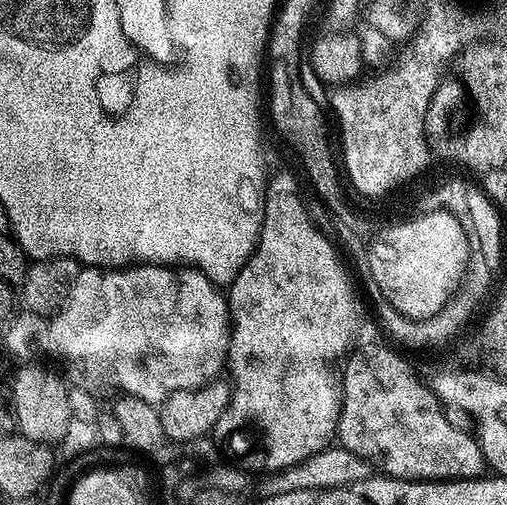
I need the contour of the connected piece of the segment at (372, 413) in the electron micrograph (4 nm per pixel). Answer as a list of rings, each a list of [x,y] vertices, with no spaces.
[[[358,349],[349,352],[342,365],[342,372],[344,374],[344,402],[340,408],[339,444],[343,448],[354,451],[358,456],[367,458],[368,461],[375,463],[377,466],[382,465],[384,467],[383,472],[387,476],[400,477],[404,481],[465,481],[466,479],[485,476],[486,466],[484,464],[484,456],[480,450],[480,442],[476,440],[475,436],[467,428],[459,429],[448,422],[444,414],[444,406],[441,405],[440,400],[433,395],[431,388],[425,382],[423,385],[412,374],[411,367],[392,349]]]

